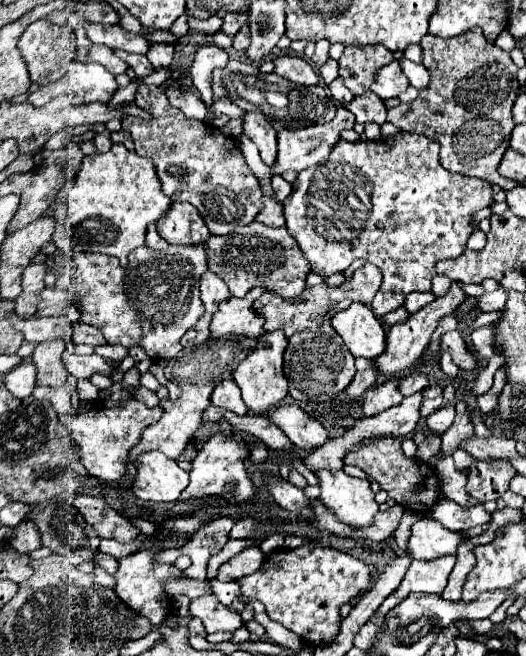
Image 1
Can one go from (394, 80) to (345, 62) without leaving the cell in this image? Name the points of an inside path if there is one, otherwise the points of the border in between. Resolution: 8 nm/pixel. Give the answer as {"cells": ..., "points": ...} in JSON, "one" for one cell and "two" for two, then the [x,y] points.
{"cells":"two","points":[[372,90],[373,85],[377,83],[377,71],[379,69],[382,69],[382,66],[389,64],[392,60],[395,59]]}

